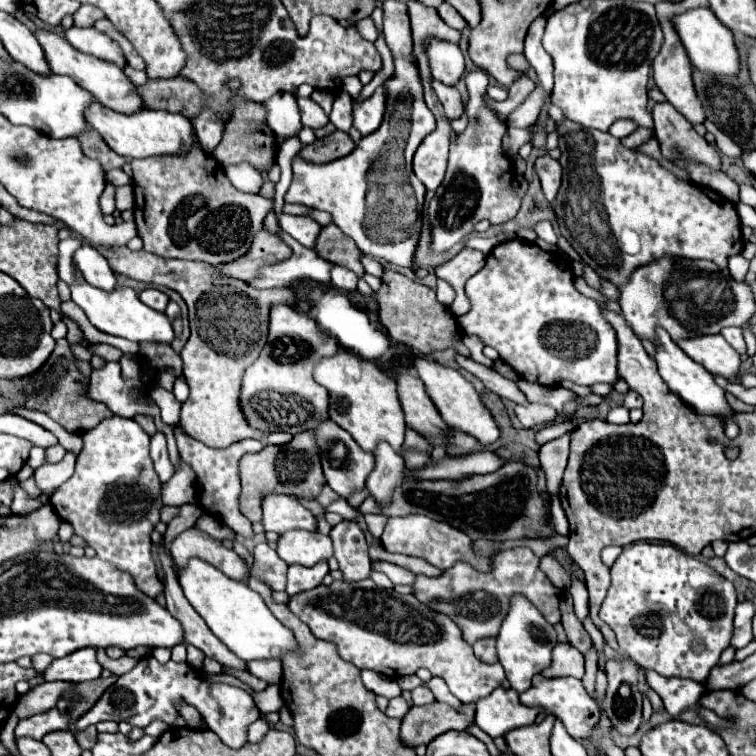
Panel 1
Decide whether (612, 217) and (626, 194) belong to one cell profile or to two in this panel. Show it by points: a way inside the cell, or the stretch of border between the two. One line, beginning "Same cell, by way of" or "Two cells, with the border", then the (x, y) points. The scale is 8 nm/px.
Same cell, by way of (618, 215), (617, 199)

